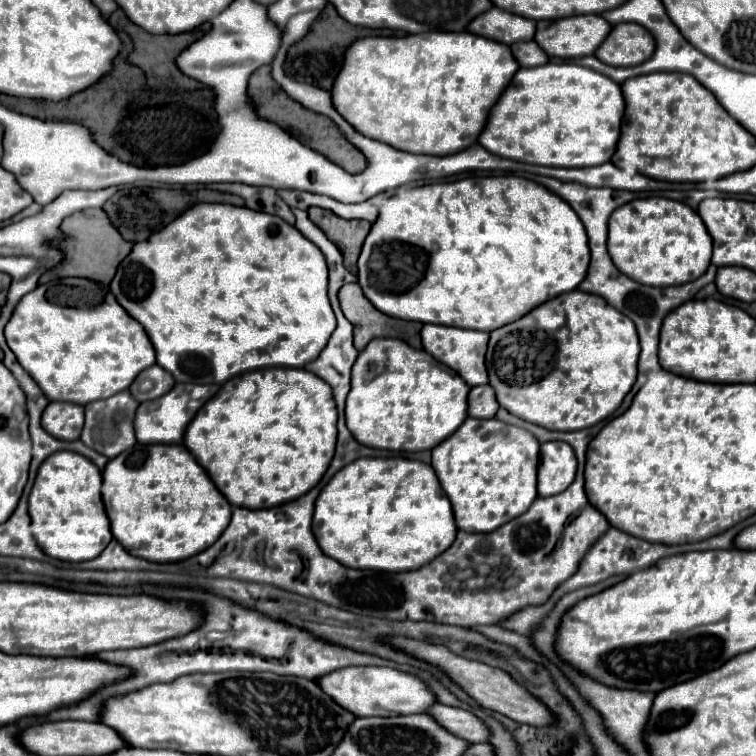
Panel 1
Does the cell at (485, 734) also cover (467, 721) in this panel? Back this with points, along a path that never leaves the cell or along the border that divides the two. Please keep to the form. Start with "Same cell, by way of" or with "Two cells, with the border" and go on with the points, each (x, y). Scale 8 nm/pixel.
Same cell, by way of (476, 726)

